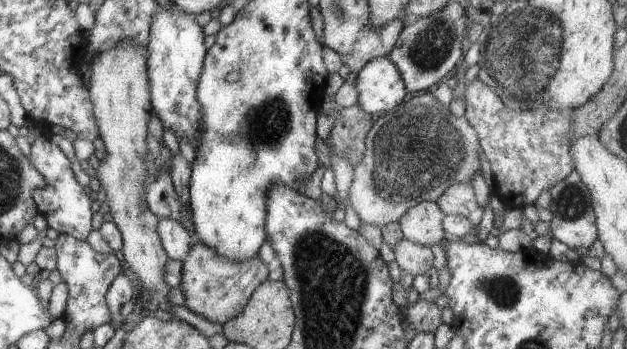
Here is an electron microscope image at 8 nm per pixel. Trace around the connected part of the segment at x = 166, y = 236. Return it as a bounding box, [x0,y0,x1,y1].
[158,218,195,261]

